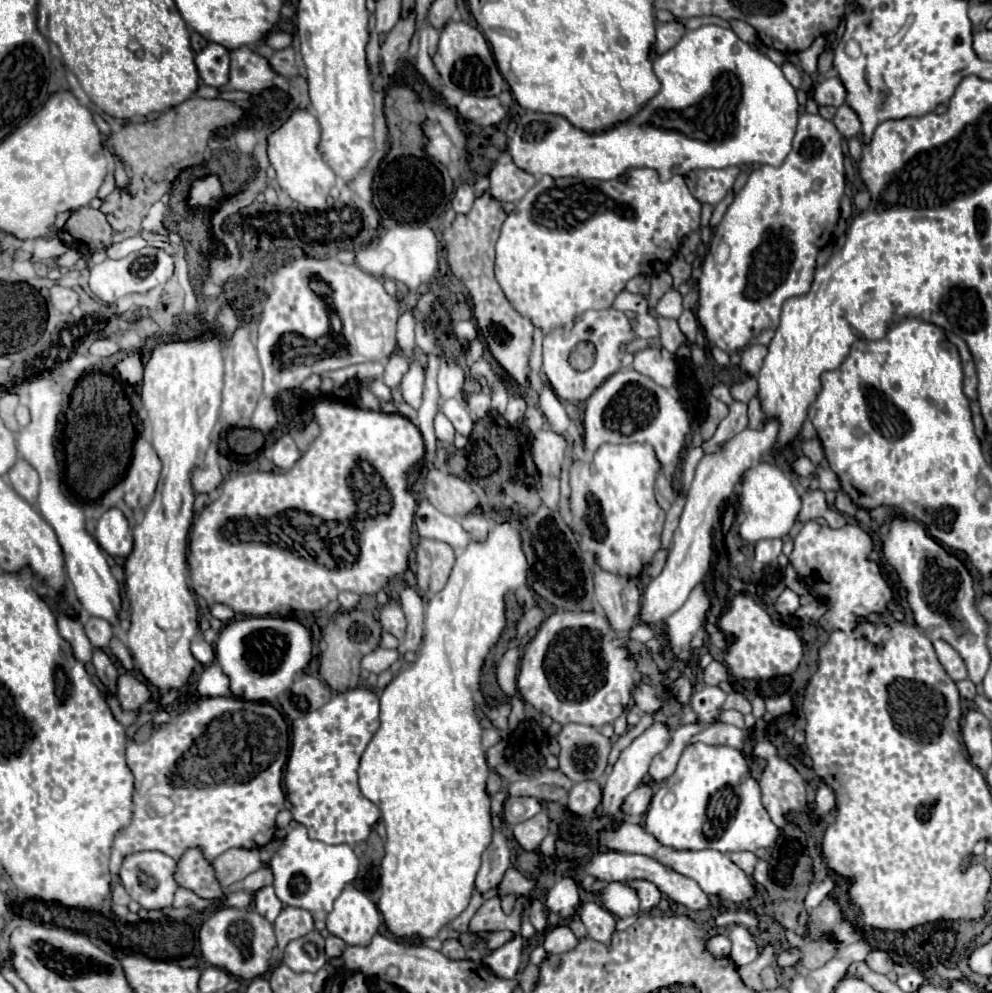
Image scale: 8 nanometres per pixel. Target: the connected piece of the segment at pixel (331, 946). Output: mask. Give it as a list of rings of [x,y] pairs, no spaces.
[[[328,936],[328,938],[326,938],[326,956],[328,956],[328,958],[340,956],[340,954],[344,952],[344,948],[346,948],[344,940],[340,940],[340,938],[336,938],[336,936]]]

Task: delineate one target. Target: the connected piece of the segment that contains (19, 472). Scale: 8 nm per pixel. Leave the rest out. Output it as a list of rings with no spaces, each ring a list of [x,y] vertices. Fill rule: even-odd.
[[[18,460],[12,470],[8,472],[8,478],[14,486],[14,490],[28,502],[28,504],[36,504],[38,498],[38,480],[36,480],[36,470],[26,462],[26,460]]]

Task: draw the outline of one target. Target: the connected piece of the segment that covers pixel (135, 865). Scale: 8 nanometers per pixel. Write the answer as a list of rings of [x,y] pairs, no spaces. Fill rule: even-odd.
[[[134,852],[124,858],[120,868],[120,882],[144,910],[162,910],[172,906],[174,892],[178,884],[172,880],[172,868],[176,868],[176,860],[164,856],[162,852]]]

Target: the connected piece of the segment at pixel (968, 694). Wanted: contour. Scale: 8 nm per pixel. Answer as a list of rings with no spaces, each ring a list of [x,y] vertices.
[[[962,680],[962,682],[958,682],[958,692],[960,692],[962,700],[972,702],[976,696],[976,686],[970,680]]]

